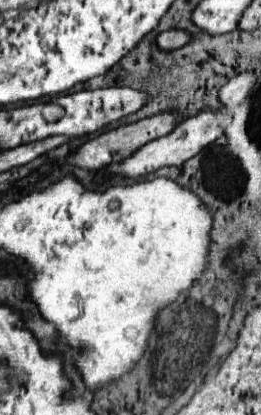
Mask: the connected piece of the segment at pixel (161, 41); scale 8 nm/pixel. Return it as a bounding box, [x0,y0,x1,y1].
[158,30,192,50]

